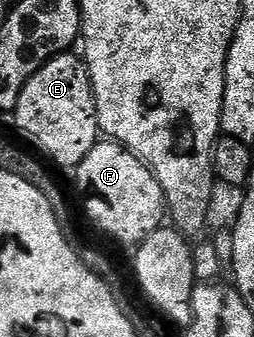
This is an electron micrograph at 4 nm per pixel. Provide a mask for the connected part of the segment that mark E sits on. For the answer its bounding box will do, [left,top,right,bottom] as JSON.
[17,53,99,169]

